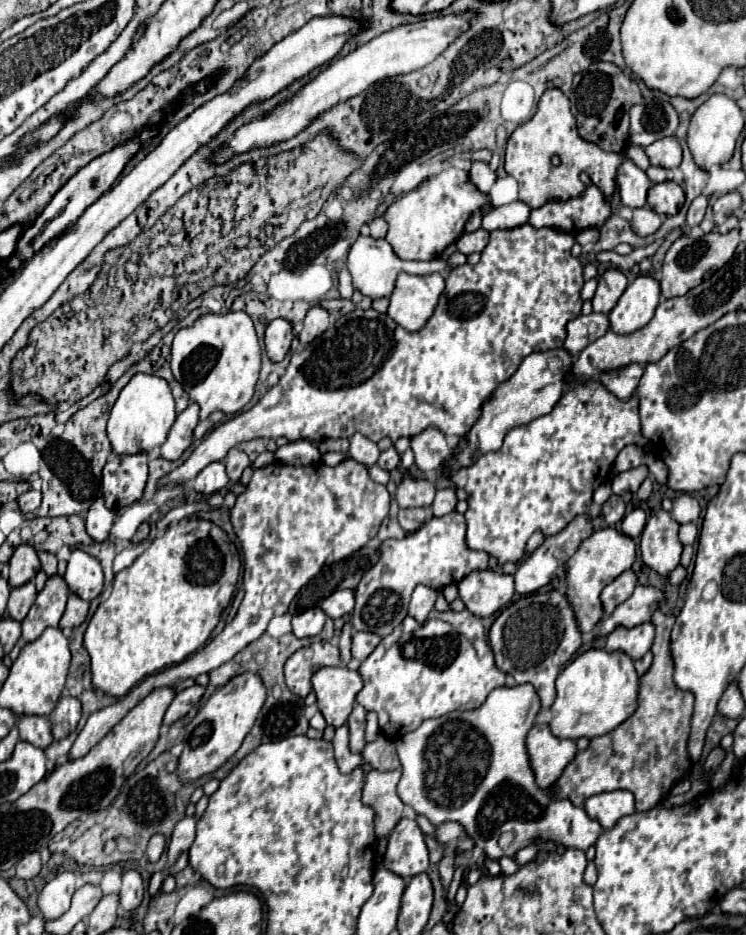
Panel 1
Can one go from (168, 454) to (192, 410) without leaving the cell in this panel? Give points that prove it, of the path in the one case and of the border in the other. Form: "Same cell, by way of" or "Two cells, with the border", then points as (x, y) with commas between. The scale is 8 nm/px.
Same cell, by way of (169, 452)

